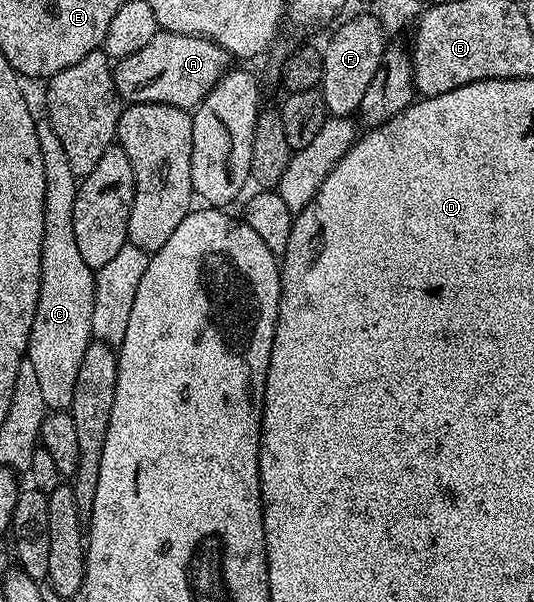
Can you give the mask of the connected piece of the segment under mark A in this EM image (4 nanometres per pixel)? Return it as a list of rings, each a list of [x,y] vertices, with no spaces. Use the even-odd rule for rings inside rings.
[[[160,31],[145,43],[145,47],[141,47],[141,51],[118,58],[113,72],[115,86],[124,102],[133,105],[165,103],[191,111],[202,103],[209,91],[213,91],[228,68],[228,53],[207,37]]]

